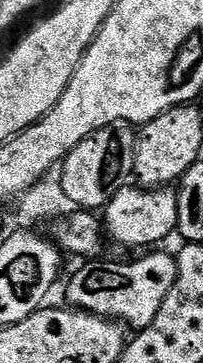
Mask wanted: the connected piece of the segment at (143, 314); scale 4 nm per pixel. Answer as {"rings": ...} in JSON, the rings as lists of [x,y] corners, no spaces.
{"rings":[[[147,251],[142,254],[140,261],[131,261],[126,265],[123,261],[103,261],[95,259],[90,263],[83,263],[79,270],[67,281],[67,301],[70,308],[91,313],[94,317],[104,317],[106,321],[117,321],[132,330],[138,331],[149,327],[153,319],[157,319],[157,311],[161,311],[161,303],[165,303],[165,295],[169,295],[170,288],[177,279],[177,260],[167,253]]]}

